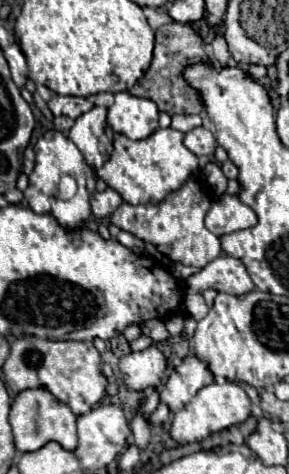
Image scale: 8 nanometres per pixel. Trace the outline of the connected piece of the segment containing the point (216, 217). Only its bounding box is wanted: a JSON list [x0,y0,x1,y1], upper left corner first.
[206,195,256,237]

